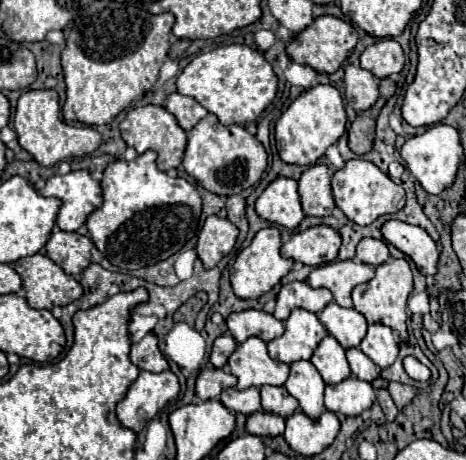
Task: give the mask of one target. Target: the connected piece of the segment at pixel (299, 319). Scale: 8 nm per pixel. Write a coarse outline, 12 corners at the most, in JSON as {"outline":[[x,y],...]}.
{"outline":[[296,309],[284,335],[268,343],[280,363],[310,359],[328,335],[318,317]]}

